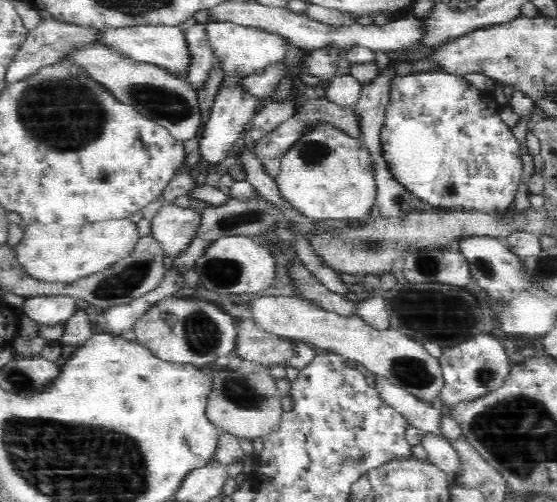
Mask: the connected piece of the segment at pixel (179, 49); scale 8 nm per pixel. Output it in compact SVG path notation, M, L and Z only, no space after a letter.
M142 25L136 28L104 30L106 45L137 61L153 64L172 74L184 77L192 68L192 54L183 26Z

